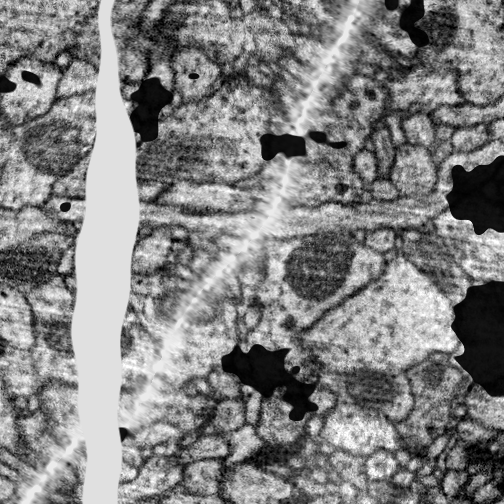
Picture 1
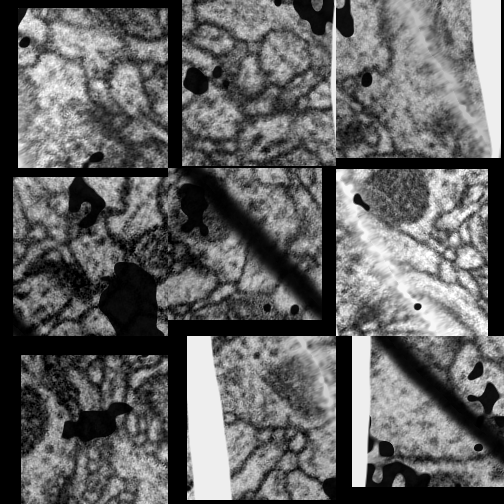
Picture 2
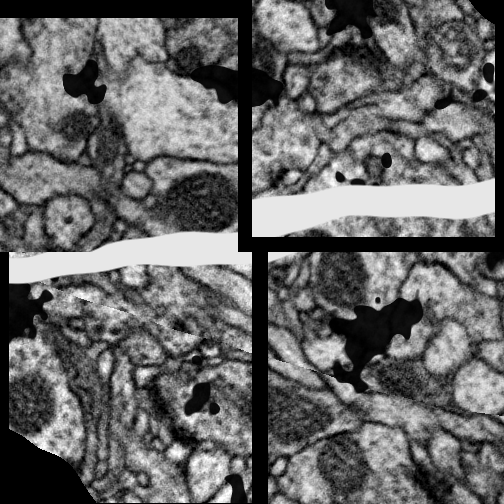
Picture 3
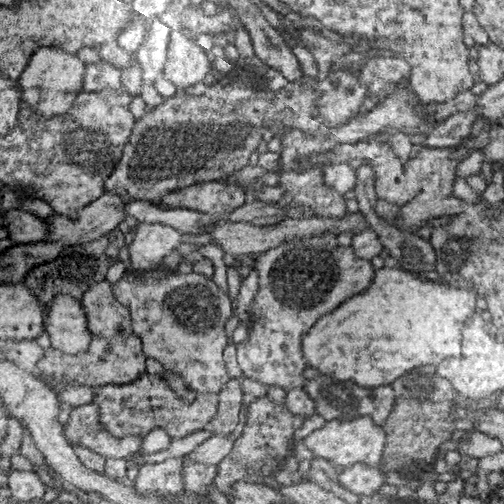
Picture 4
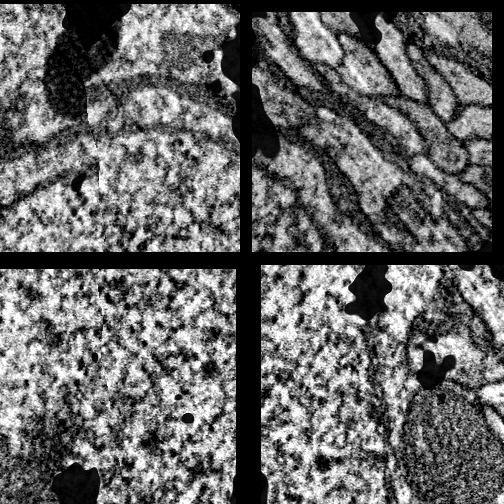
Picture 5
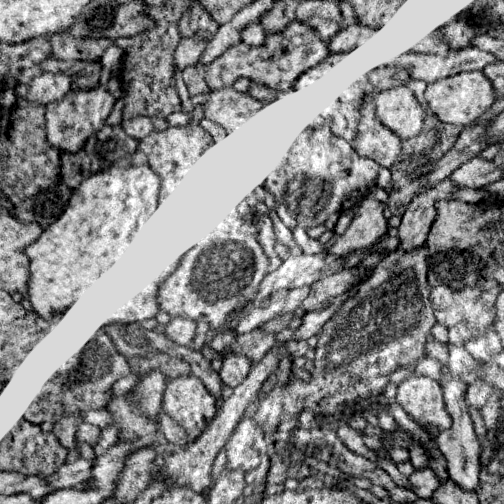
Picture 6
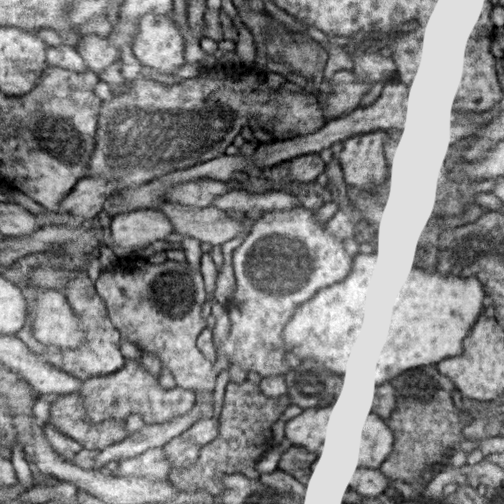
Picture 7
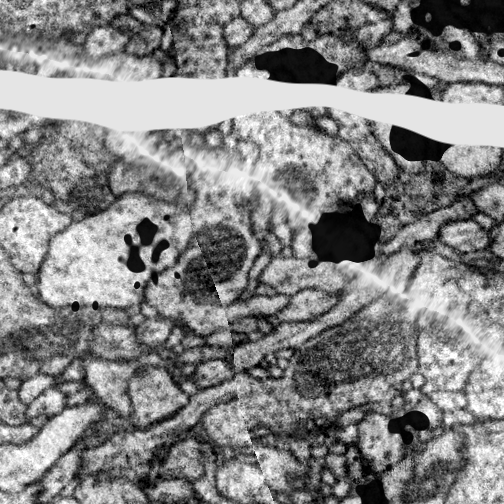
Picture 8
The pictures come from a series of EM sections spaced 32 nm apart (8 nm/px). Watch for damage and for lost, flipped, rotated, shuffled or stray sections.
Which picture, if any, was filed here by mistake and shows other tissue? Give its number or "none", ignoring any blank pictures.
5

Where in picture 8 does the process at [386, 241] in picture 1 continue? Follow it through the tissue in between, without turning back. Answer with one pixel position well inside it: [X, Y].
[150, 331]

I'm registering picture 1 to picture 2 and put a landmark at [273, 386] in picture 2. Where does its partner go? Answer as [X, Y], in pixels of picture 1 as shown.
[200, 137]

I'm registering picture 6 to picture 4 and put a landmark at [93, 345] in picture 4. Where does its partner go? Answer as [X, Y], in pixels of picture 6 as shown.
[372, 106]

